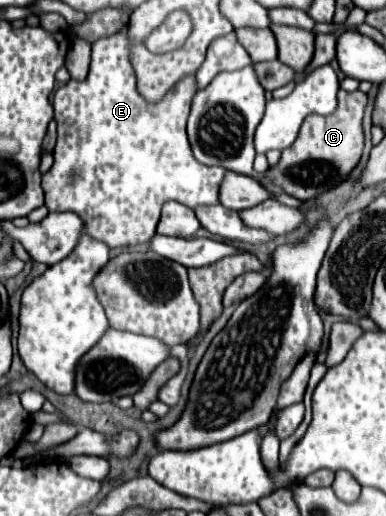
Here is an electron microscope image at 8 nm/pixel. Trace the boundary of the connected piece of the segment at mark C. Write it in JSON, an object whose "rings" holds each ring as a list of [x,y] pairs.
{"rings":[[[338,92],[338,110],[330,116],[308,116],[302,122],[300,134],[296,142],[282,152],[282,160],[278,166],[270,168],[266,176],[286,194],[298,200],[312,200],[322,192],[328,192],[342,184],[350,172],[360,162],[364,150],[364,132],[362,132],[362,116],[366,110],[366,94],[356,92]]]}

